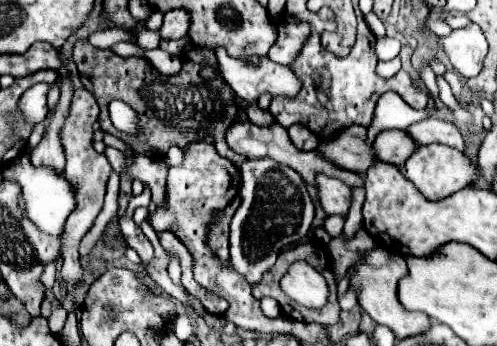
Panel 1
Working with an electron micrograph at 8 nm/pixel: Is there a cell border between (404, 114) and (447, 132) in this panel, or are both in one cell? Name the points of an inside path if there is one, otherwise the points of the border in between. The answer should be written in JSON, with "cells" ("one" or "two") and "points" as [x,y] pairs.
{"cells":"two","points":[[408,130],[412,125],[415,125],[417,122],[425,121],[430,117],[437,116]]}

